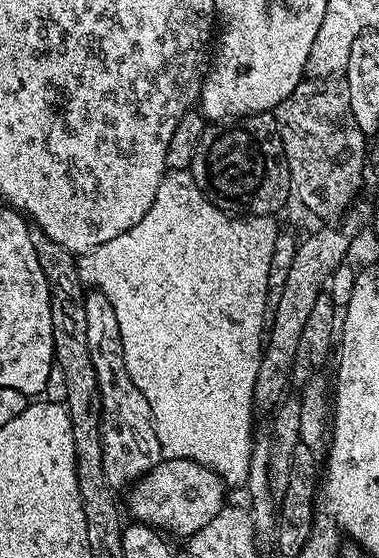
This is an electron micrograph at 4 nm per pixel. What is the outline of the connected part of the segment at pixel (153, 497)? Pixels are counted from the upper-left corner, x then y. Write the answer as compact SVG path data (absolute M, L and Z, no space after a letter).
M164 459L149 475L143 475L135 484L135 518L158 523L156 525L159 528L166 527L178 535L190 537L213 517L218 517L220 510L226 506L224 489L224 479L207 464L196 463L193 459Z

